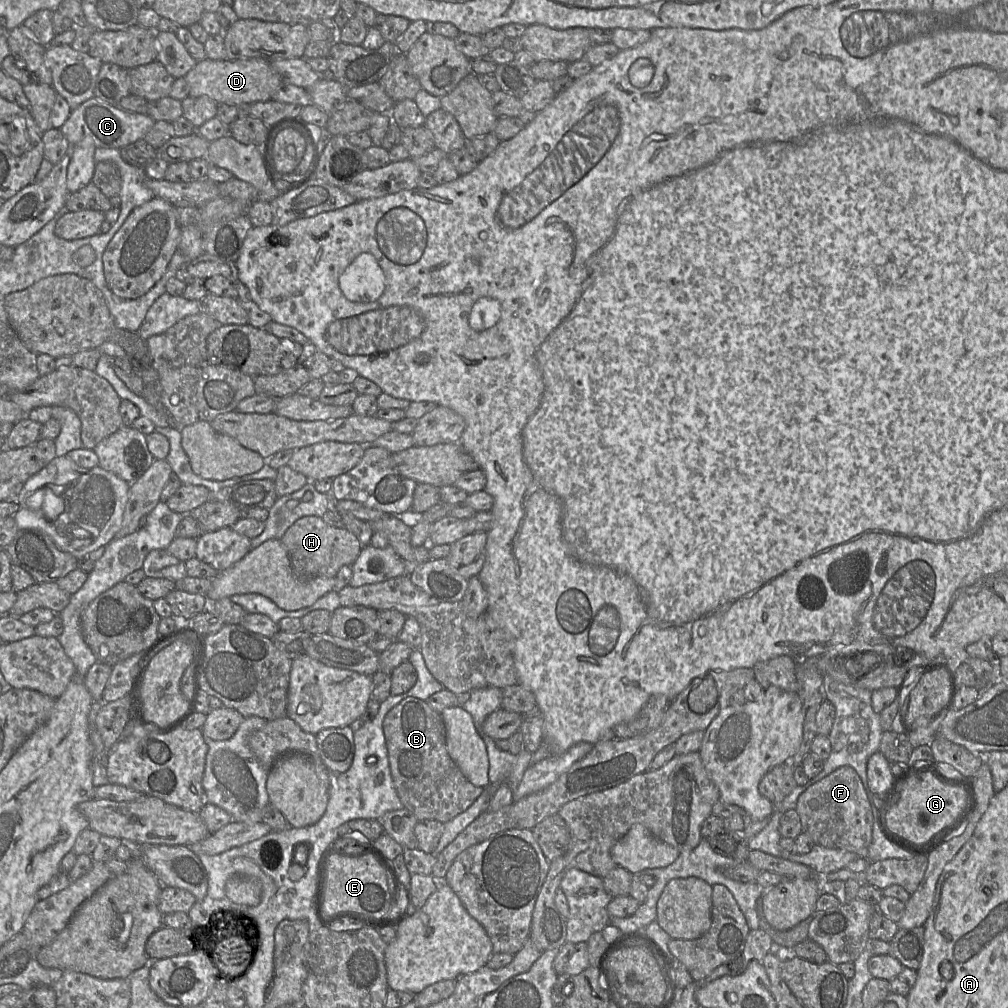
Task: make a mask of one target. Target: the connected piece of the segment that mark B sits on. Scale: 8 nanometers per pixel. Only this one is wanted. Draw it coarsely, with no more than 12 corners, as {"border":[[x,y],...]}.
{"border":[[406,697],[383,720],[391,776],[419,820],[484,791],[450,757],[441,715]]}

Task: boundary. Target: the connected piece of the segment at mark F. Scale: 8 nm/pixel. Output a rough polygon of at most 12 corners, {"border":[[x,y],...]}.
{"border":[[850,766],[795,808],[817,845],[867,859],[881,813]]}

